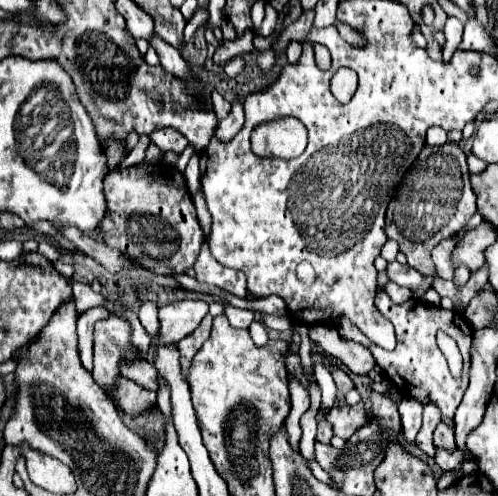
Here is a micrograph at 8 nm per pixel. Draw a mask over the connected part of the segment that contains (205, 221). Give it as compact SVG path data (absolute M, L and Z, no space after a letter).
M201 191L195 195L193 203L195 203L195 207L197 207L197 217L199 217L201 229L203 229L203 233L207 235L207 233L209 233L209 227L211 227L211 215L209 215L207 205L205 205L205 201L203 201L203 193L201 193Z

